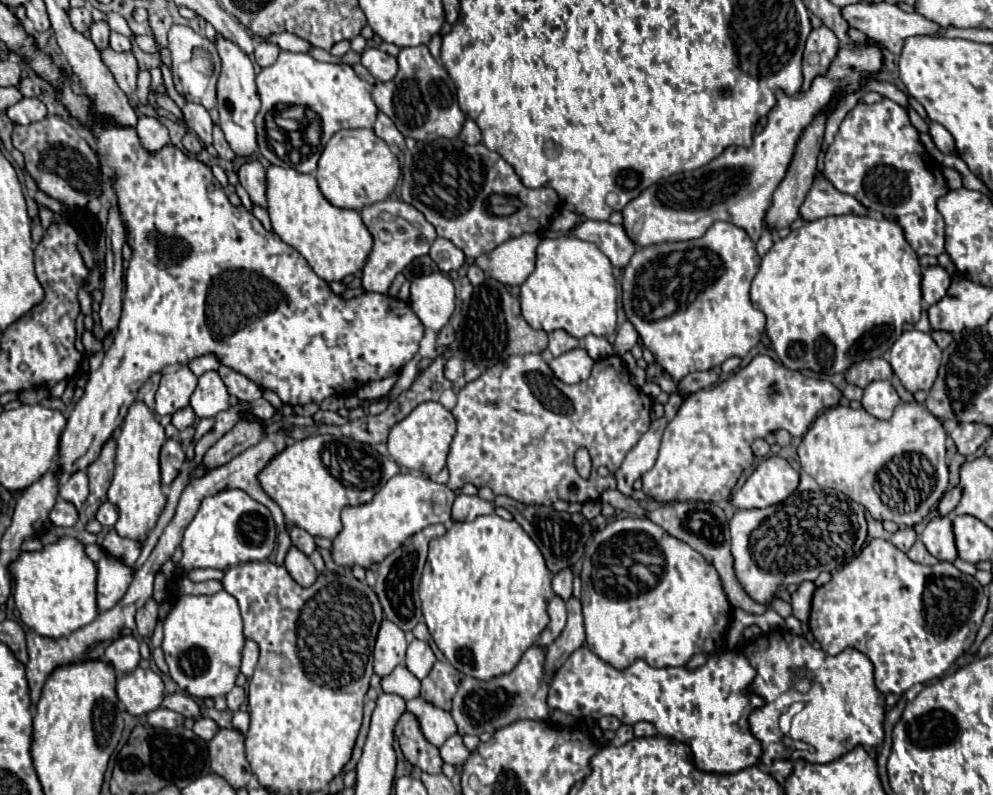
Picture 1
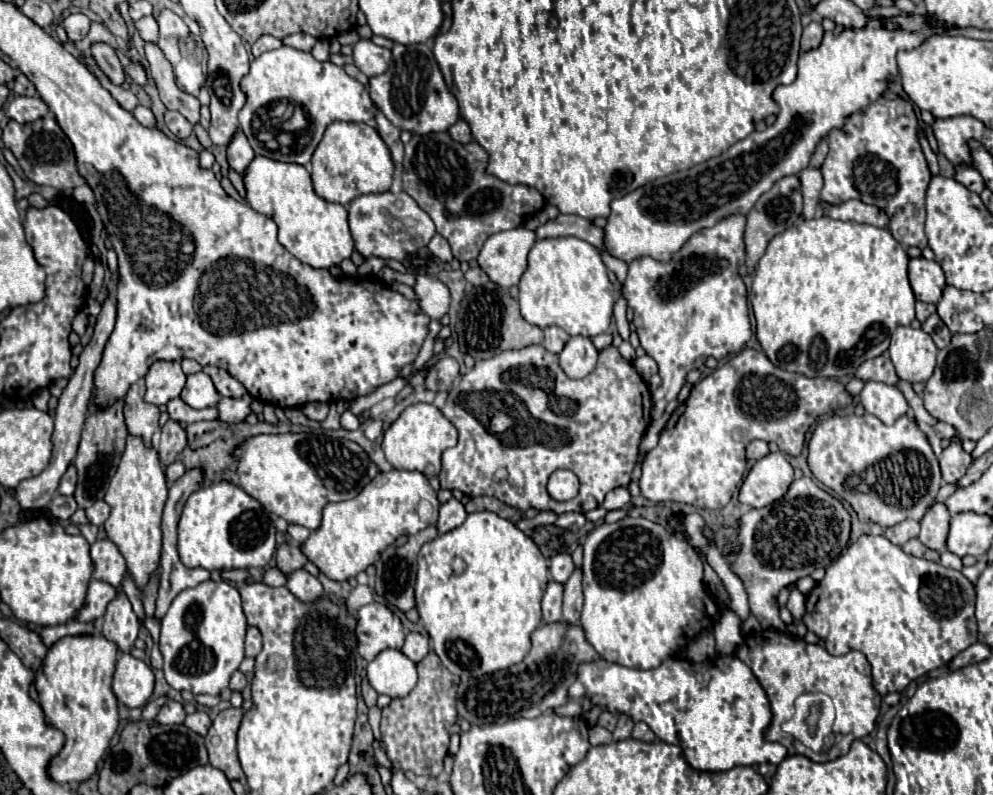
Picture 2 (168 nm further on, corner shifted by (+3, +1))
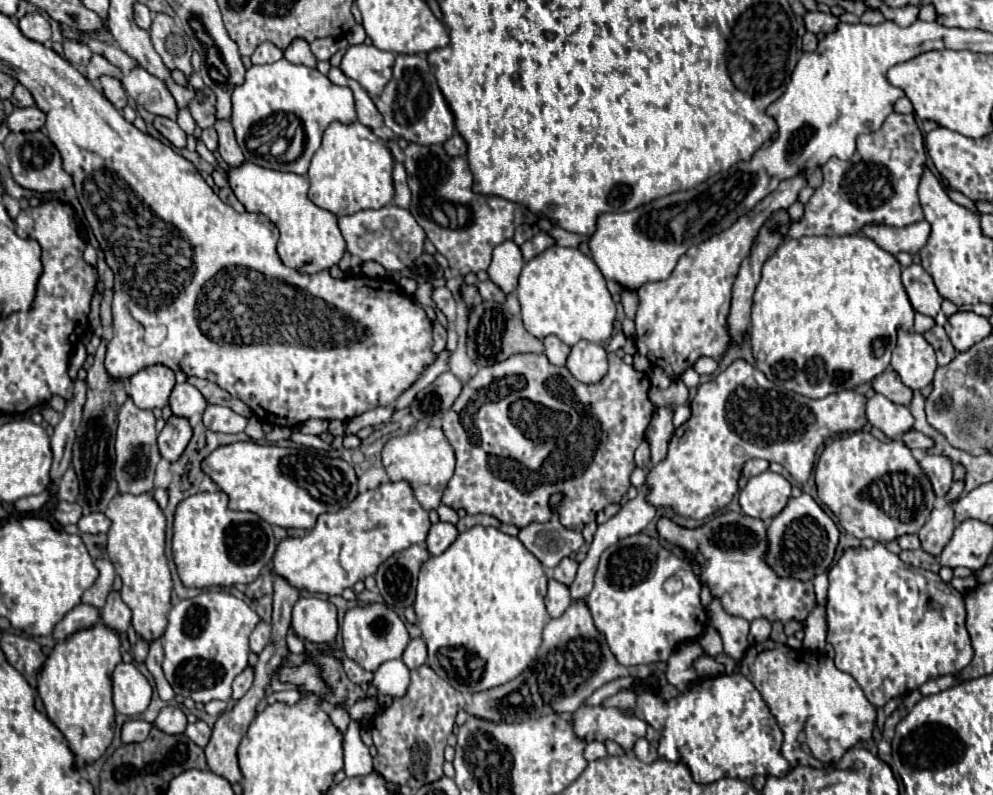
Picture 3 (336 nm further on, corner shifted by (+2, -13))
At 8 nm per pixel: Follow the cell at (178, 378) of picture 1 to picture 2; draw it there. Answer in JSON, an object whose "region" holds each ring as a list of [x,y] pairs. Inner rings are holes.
{"region":[[[158,360],[148,368],[144,380],[146,380],[144,400],[150,404],[156,404],[156,406],[162,406],[168,400],[180,396],[186,374],[182,372],[180,362]]]}

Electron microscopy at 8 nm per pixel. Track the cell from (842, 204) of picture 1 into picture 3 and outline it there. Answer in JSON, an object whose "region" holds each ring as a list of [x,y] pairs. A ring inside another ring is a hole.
{"region":[[[921,220],[905,228],[893,228],[885,224],[865,224],[861,234],[875,240],[883,250],[899,254],[899,252],[919,252],[929,238],[929,222]]]}

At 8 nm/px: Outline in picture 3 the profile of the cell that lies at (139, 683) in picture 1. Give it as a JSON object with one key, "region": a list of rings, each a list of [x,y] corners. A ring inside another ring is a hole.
{"region":[[[121,662],[113,672],[113,704],[119,714],[143,714],[151,702],[153,688],[135,664]]]}

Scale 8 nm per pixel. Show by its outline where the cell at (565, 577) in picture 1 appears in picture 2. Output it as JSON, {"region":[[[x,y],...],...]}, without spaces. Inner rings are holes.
{"region":[[[558,552],[550,558],[550,576],[552,580],[564,584],[568,580],[568,576],[574,572],[574,564],[568,552]]]}

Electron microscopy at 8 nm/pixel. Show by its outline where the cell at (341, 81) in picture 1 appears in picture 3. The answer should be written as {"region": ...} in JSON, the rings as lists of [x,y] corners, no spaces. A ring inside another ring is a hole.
{"region":[[[281,58],[275,64],[265,64],[265,66],[251,66],[247,70],[245,82],[233,90],[233,116],[231,124],[235,128],[237,142],[241,144],[245,158],[249,162],[261,164],[265,168],[275,168],[275,170],[285,170],[293,174],[307,174],[309,162],[317,148],[321,146],[321,136],[325,128],[331,122],[341,122],[341,124],[353,124],[357,122],[357,110],[355,110],[355,98],[353,92],[345,86],[333,84],[327,76],[323,76],[317,68],[307,68],[303,64],[291,64],[285,58]],[[293,112],[293,116],[299,120],[301,130],[293,136],[289,150],[281,158],[273,156],[261,156],[257,150],[247,148],[247,126],[249,124],[263,124],[267,118],[275,120],[275,114],[287,114]]]}

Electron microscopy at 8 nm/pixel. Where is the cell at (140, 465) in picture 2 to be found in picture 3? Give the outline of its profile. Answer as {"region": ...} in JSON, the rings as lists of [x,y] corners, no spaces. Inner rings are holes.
{"region":[[[153,492],[145,494],[117,494],[107,506],[105,516],[111,520],[107,556],[123,580],[121,598],[133,612],[133,628],[141,638],[151,642],[161,636],[167,626],[167,612],[171,610],[171,570],[165,556],[165,528],[167,518],[159,508]]]}

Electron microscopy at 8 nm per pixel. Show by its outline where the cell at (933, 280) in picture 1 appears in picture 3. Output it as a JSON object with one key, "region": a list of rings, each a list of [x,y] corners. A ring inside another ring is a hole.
{"region":[[[911,264],[907,268],[903,268],[903,286],[907,290],[907,296],[913,304],[913,308],[925,316],[935,318],[937,312],[941,310],[941,294],[935,288],[933,278],[929,278],[929,274],[923,270],[923,266],[919,264]]]}

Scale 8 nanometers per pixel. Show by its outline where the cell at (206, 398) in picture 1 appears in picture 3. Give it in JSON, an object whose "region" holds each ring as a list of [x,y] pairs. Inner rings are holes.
{"region":[[[185,382],[185,384],[177,384],[173,388],[169,406],[171,406],[171,410],[173,410],[175,416],[179,416],[179,418],[191,418],[195,414],[203,416],[205,408],[207,408],[207,402],[205,402],[205,398],[201,398],[201,392],[195,386],[191,386],[189,382]]]}

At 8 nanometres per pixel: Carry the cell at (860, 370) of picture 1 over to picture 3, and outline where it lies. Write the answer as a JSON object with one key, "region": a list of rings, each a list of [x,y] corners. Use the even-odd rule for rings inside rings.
{"region":[[[887,366],[885,372],[879,374],[879,376],[873,380],[871,386],[873,386],[875,392],[887,396],[887,398],[889,398],[891,402],[895,402],[895,404],[907,404],[907,406],[909,406],[911,396],[913,396],[913,392],[903,386],[901,378],[897,378],[897,372],[895,372],[891,366]]]}

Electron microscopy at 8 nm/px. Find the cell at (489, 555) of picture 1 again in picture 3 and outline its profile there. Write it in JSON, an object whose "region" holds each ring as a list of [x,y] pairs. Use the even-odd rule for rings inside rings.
{"region":[[[473,526],[465,532],[461,532],[457,536],[457,540],[439,556],[431,556],[429,562],[425,562],[421,566],[421,574],[418,576],[417,598],[415,598],[415,614],[417,614],[417,624],[421,628],[421,638],[427,645],[428,664],[443,678],[447,680],[455,690],[459,690],[461,694],[475,694],[481,690],[489,690],[501,684],[507,684],[509,680],[517,678],[533,660],[535,652],[541,646],[541,630],[543,626],[549,622],[549,614],[545,610],[545,594],[547,594],[547,576],[543,574],[541,562],[537,562],[537,558],[533,554],[529,554],[529,550],[525,550],[525,546],[519,542],[519,538],[507,536],[503,534],[499,528],[485,528],[485,526]]]}

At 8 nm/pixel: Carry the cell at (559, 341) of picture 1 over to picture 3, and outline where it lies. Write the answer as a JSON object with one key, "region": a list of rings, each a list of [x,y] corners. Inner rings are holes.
{"region":[[[547,336],[543,344],[545,344],[545,356],[547,356],[547,360],[553,366],[563,366],[571,348],[567,344],[563,344],[557,336]]]}

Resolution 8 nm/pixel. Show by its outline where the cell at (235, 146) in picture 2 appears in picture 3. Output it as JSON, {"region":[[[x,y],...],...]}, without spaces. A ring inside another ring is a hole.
{"region":[[[217,120],[215,130],[219,134],[219,154],[229,164],[229,168],[237,168],[245,162],[245,156],[241,154],[241,148],[237,146],[233,126],[229,120]]]}

